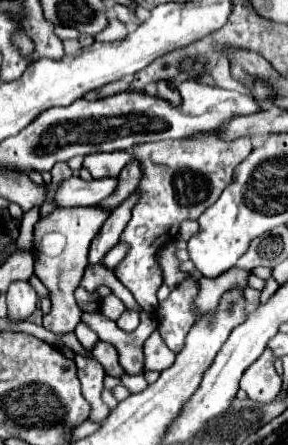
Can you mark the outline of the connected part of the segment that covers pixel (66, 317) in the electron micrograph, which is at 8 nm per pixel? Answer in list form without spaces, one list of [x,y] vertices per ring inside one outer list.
[[[60,207],[56,209],[54,213],[46,215],[46,219],[40,219],[34,227],[34,251],[38,253],[38,261],[34,263],[34,273],[38,275],[38,279],[50,289],[52,293],[52,309],[50,313],[44,317],[44,327],[52,333],[68,333],[68,331],[74,331],[74,327],[80,323],[80,307],[76,305],[76,299],[74,299],[74,289],[78,287],[80,279],[82,279],[82,273],[84,273],[84,267],[88,263],[88,249],[90,249],[90,243],[92,239],[96,237],[96,233],[100,231],[100,227],[104,225],[104,221],[108,219],[110,211],[108,209],[102,209],[102,207]]]

